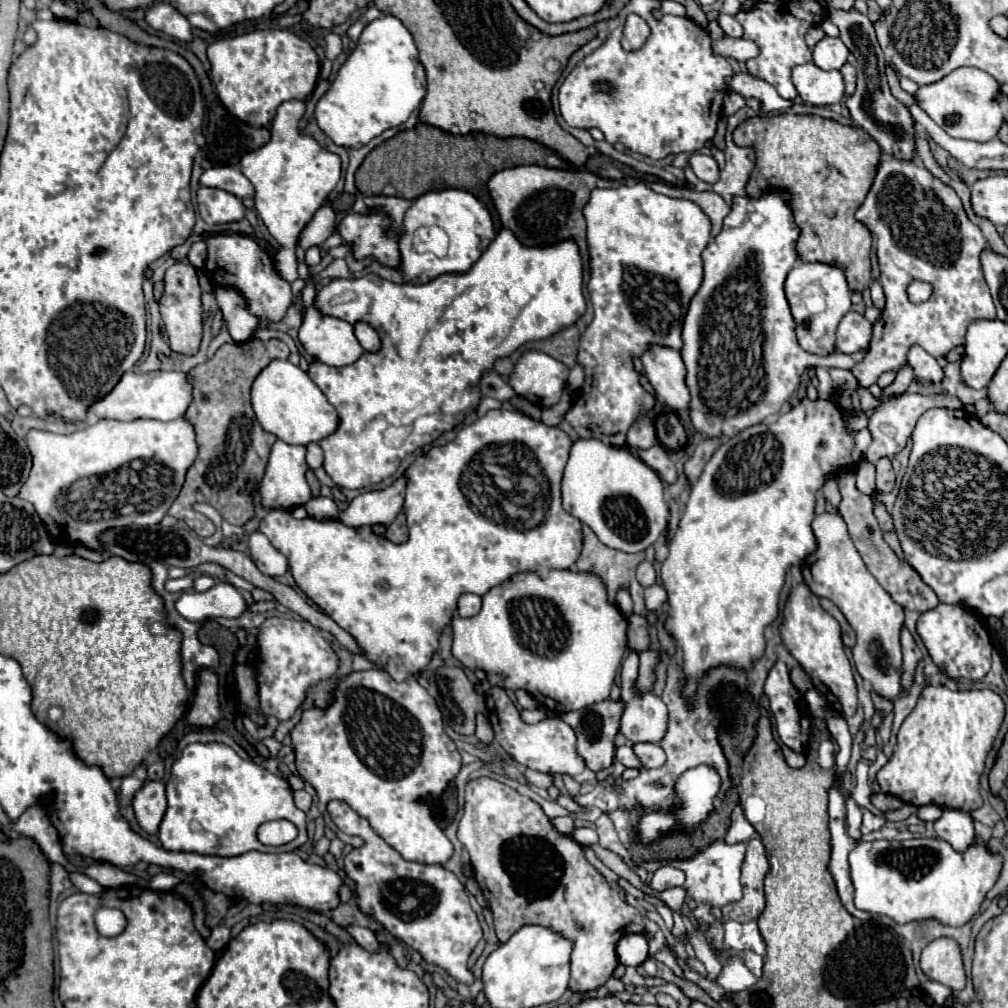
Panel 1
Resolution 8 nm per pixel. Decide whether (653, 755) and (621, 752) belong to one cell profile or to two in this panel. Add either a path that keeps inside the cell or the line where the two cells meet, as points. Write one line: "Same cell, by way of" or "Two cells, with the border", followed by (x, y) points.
Two cells, with the border (632, 747), (634, 753), (636, 754), (636, 757), (638, 757), (639, 762), (642, 764), (642, 768)

